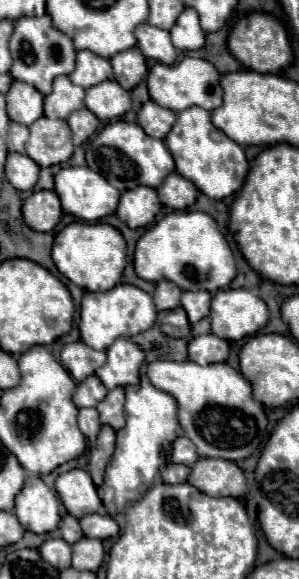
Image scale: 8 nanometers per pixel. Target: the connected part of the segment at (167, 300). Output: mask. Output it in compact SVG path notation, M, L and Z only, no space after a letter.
M158 282L154 292L154 304L158 310L174 310L180 306L182 290L178 286L172 286L172 282Z

